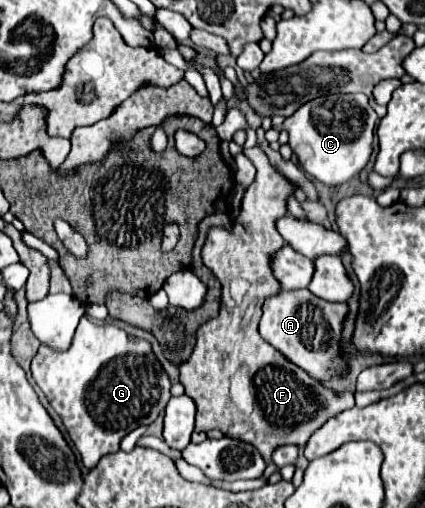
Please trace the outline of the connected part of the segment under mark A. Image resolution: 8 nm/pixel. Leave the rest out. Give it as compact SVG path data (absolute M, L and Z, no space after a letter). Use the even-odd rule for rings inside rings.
M309 289L281 291L277 297L269 297L265 301L259 333L275 349L285 353L285 357L289 357L289 361L293 361L297 367L321 381L331 381L349 371L349 361L341 347L341 333L347 313L347 303L321 301L319 297L313 297Z

